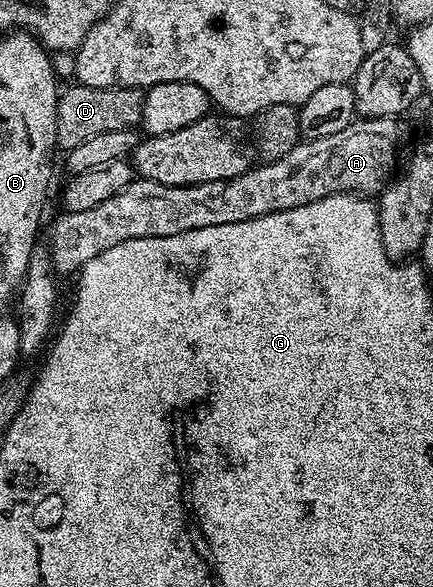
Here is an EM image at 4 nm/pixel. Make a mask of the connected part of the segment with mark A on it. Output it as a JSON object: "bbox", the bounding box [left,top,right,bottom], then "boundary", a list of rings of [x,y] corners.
{"bbox":[46,118,400,275],"boundary":[[[360,118],[342,132],[334,132],[334,136],[309,138],[301,140],[286,156],[277,162],[264,162],[253,165],[242,176],[234,176],[230,180],[210,180],[197,186],[167,186],[154,180],[137,177],[118,196],[110,196],[110,200],[102,200],[94,208],[86,208],[86,212],[64,212],[52,226],[46,245],[52,251],[52,265],[57,275],[75,275],[94,256],[106,252],[106,248],[114,248],[114,244],[122,244],[131,238],[161,238],[162,236],[178,236],[190,232],[194,228],[210,228],[210,224],[238,224],[242,220],[254,220],[258,216],[266,216],[279,210],[293,210],[299,206],[310,204],[314,200],[322,200],[331,194],[347,194],[359,192],[364,196],[376,196],[388,186],[393,177],[392,142],[400,138],[400,126],[396,118]]]}

